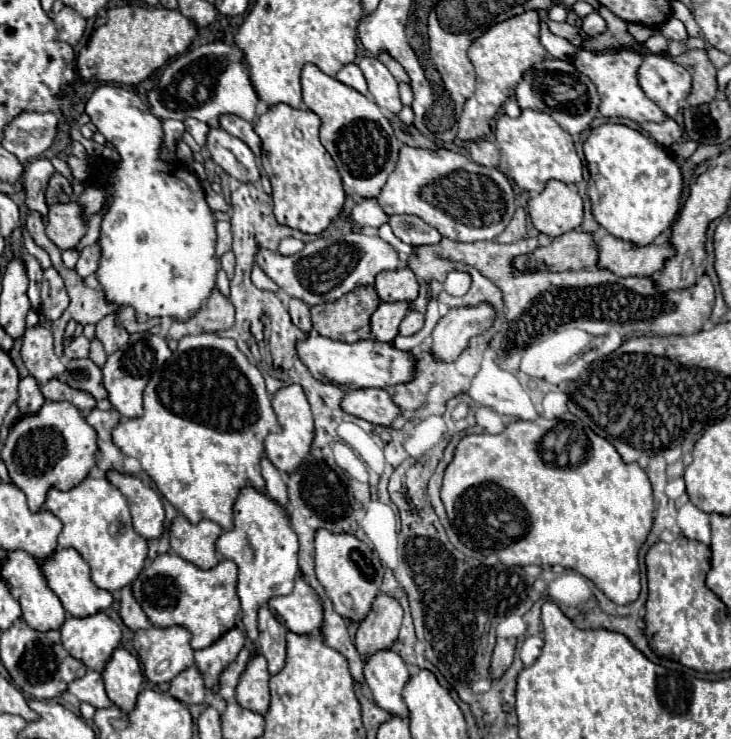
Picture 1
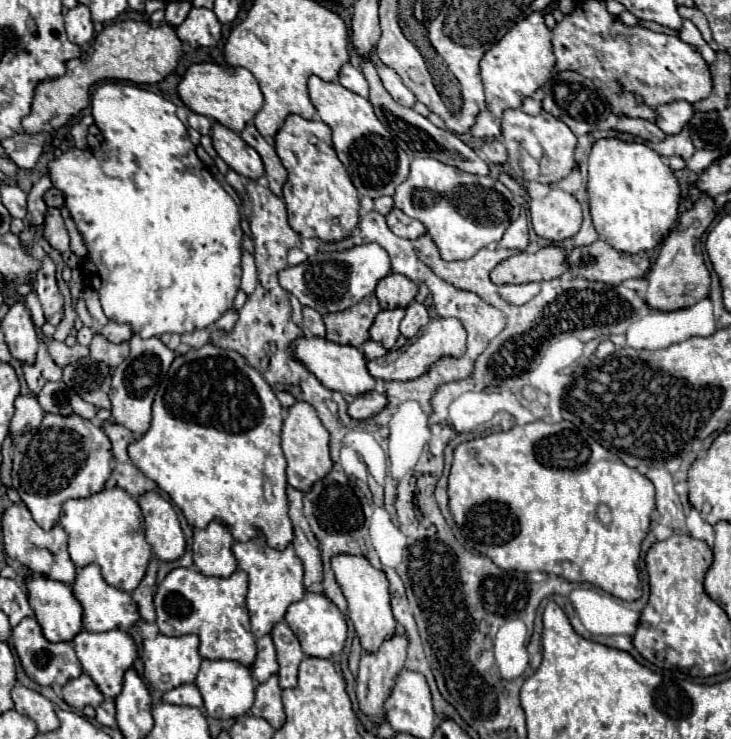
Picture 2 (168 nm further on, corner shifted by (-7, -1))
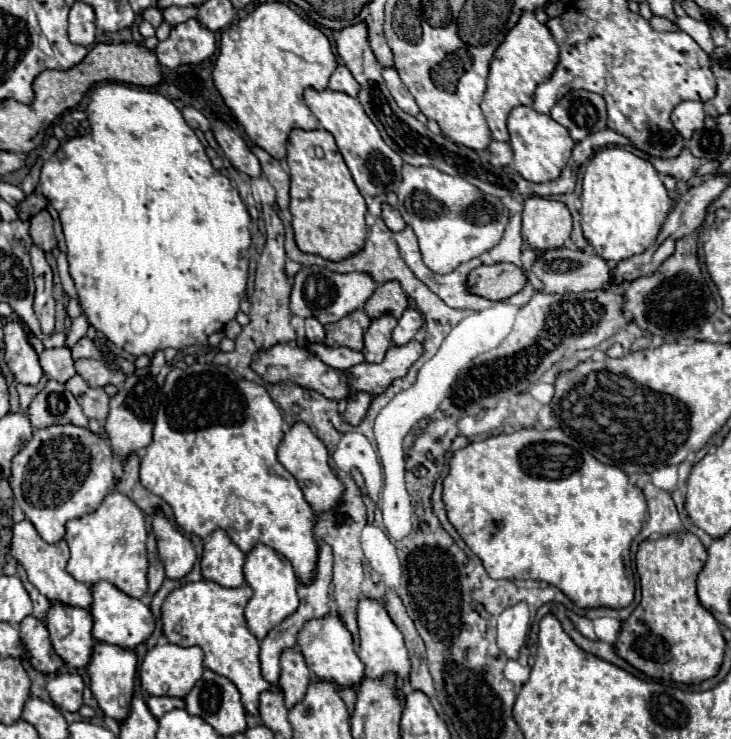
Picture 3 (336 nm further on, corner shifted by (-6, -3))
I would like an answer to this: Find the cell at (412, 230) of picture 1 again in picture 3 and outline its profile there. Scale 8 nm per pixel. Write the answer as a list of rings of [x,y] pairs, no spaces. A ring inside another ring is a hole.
[[[383,202],[381,204],[381,218],[383,218],[383,222],[387,224],[387,228],[389,230],[393,230],[393,232],[401,232],[407,224],[405,224],[405,220],[401,218],[401,214],[397,212],[397,208],[393,208],[393,206],[389,206],[387,202]]]

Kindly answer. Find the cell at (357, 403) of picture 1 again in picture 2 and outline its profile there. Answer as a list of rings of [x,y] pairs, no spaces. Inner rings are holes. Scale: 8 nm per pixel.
[[[372,390],[372,392],[356,396],[354,402],[348,404],[348,414],[354,420],[368,420],[376,416],[384,406],[386,406],[386,394],[378,394]]]

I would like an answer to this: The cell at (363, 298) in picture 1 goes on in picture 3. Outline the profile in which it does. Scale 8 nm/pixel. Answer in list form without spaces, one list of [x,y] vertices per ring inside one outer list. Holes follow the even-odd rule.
[[[355,310],[335,324],[325,326],[325,346],[347,346],[351,350],[363,350],[363,334],[369,328],[371,318],[363,310]]]

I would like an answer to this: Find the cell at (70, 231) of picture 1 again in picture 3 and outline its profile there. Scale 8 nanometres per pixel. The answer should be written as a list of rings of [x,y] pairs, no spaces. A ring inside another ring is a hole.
[[[41,210],[31,218],[29,224],[29,236],[35,246],[39,246],[43,252],[51,252],[57,246],[55,234],[53,234],[53,218],[47,210]]]

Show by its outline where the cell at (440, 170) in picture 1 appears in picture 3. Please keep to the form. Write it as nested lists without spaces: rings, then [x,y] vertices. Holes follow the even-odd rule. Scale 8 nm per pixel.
[[[403,164],[403,182],[397,196],[397,208],[419,240],[425,266],[437,274],[447,274],[459,264],[489,252],[501,240],[509,220],[509,210],[499,198],[473,188],[459,176],[449,176],[435,168]]]

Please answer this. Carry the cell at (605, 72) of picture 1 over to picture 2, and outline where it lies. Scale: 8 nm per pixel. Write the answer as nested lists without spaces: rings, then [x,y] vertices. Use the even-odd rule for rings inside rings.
[[[672,102],[652,108],[654,110],[654,122],[656,126],[666,134],[678,134],[684,124],[690,122],[694,110],[688,102]]]

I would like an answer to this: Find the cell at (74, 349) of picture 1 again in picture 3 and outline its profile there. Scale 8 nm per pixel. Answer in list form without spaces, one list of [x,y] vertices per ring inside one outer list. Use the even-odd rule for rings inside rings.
[[[59,346],[53,350],[45,350],[39,358],[41,368],[45,372],[47,378],[57,380],[61,384],[65,384],[69,378],[75,376],[75,366],[73,366],[73,358],[71,358],[71,350]]]

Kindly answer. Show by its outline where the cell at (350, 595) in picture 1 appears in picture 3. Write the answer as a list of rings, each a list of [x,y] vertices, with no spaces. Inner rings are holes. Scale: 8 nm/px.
[[[361,600],[357,608],[357,622],[359,622],[359,658],[363,660],[365,676],[367,678],[381,678],[385,674],[395,674],[395,688],[397,688],[397,698],[401,704],[405,704],[405,694],[403,694],[403,684],[409,680],[409,654],[403,642],[403,634],[399,628],[393,624],[385,608],[375,602],[375,600]]]

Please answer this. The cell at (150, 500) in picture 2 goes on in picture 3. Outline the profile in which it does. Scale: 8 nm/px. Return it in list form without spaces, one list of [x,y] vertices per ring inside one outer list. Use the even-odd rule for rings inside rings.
[[[161,514],[153,516],[153,532],[157,536],[157,550],[165,564],[167,578],[181,580],[183,576],[187,576],[197,562],[197,552],[191,540],[177,532]]]

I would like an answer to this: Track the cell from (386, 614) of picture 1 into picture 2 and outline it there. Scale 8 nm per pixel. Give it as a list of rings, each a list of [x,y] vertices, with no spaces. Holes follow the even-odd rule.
[[[398,630],[394,636],[386,638],[386,642],[382,642],[382,646],[378,648],[378,652],[374,654],[362,654],[360,660],[360,670],[358,670],[358,686],[356,686],[356,694],[358,694],[358,702],[362,712],[366,712],[374,722],[380,722],[380,718],[384,716],[384,700],[390,694],[390,688],[394,684],[394,678],[398,676],[398,672],[404,668],[404,660],[406,660],[406,650],[408,650],[408,638],[402,630]]]

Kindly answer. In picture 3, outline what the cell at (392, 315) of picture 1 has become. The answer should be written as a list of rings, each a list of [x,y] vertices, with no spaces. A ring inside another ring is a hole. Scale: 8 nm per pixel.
[[[381,316],[371,322],[369,330],[365,332],[365,348],[363,348],[365,362],[379,364],[383,360],[385,352],[391,346],[391,336],[395,326],[397,326],[397,320],[393,316]]]

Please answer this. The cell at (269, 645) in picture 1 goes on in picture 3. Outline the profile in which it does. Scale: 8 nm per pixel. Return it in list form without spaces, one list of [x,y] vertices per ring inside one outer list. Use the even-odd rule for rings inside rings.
[[[285,650],[281,654],[281,680],[279,680],[279,686],[285,694],[285,706],[293,708],[297,702],[301,702],[309,684],[311,672],[301,652]]]

